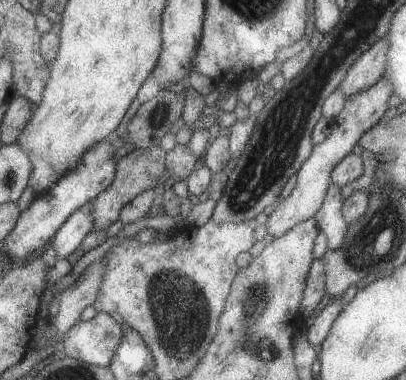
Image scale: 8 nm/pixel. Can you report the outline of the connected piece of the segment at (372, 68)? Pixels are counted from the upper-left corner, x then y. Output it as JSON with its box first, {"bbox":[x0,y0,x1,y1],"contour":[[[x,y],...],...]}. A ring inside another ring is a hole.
{"bbox":[337,37,388,96],"contour":[[[386,37],[372,44],[350,65],[337,89],[340,89],[345,96],[351,95],[364,90],[382,77],[388,44]]]}

